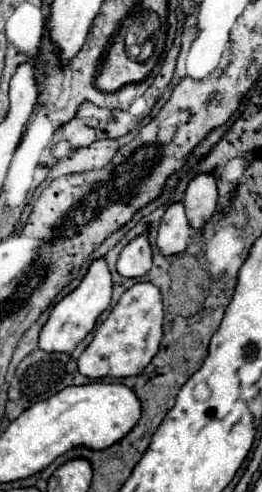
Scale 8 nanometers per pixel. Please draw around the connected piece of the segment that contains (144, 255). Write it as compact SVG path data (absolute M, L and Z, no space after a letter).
M139 235L119 255L117 261L117 273L127 279L143 277L151 269L151 245L145 235Z

